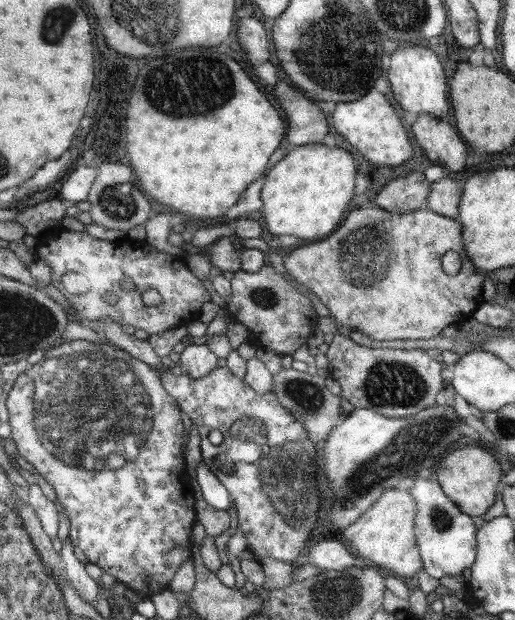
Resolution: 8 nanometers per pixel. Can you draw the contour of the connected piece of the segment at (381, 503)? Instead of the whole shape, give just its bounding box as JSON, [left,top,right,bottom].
[338,490,425,580]

